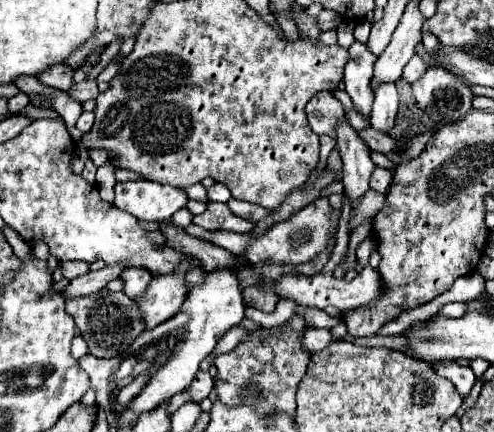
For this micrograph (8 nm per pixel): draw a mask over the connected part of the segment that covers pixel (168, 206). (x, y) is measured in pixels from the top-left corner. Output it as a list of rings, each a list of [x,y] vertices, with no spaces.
[[[148,179],[116,183],[114,191],[114,205],[118,209],[122,205],[122,211],[138,217],[140,221],[164,223],[188,203],[188,197],[182,189],[172,185],[160,185]]]

